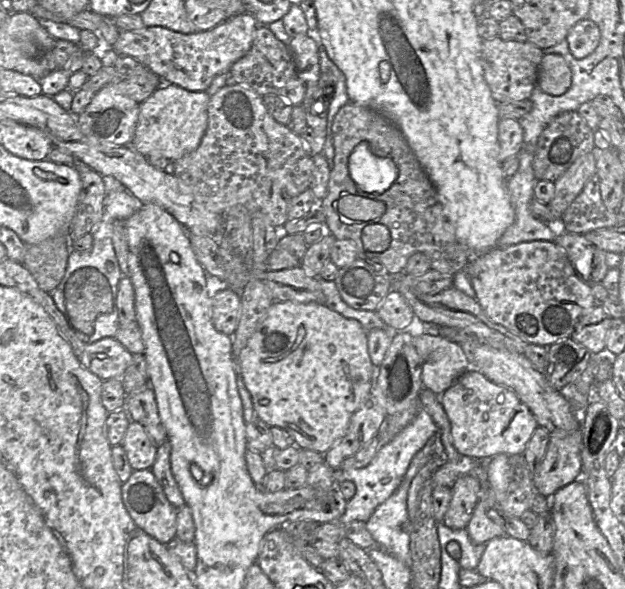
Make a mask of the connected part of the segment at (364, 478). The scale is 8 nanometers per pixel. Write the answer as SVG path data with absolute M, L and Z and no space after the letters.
M421 407L408 426L390 442L380 446L369 465L361 469L340 470L337 473L337 482L352 481L356 486L356 494L347 502L345 513L338 520L338 523L342 525L353 521L366 523L376 508L398 489L412 459L436 432L437 427L432 417L425 408Z

